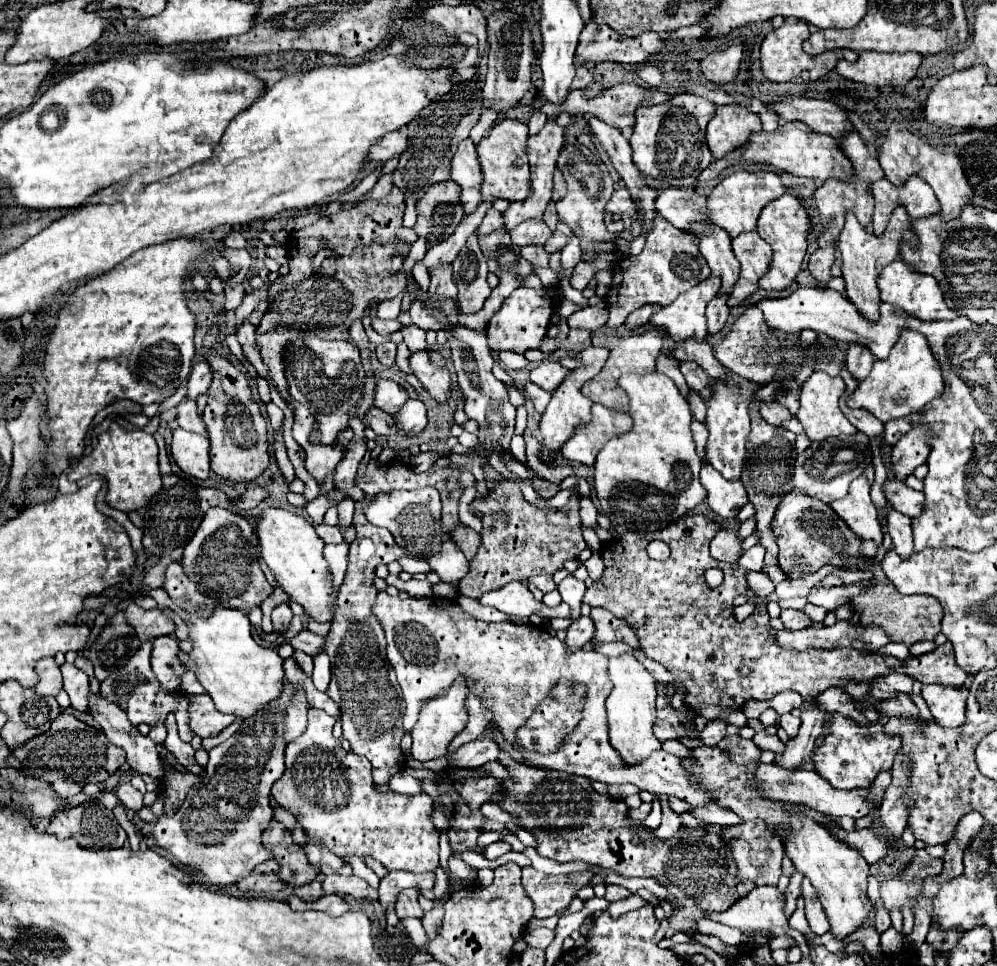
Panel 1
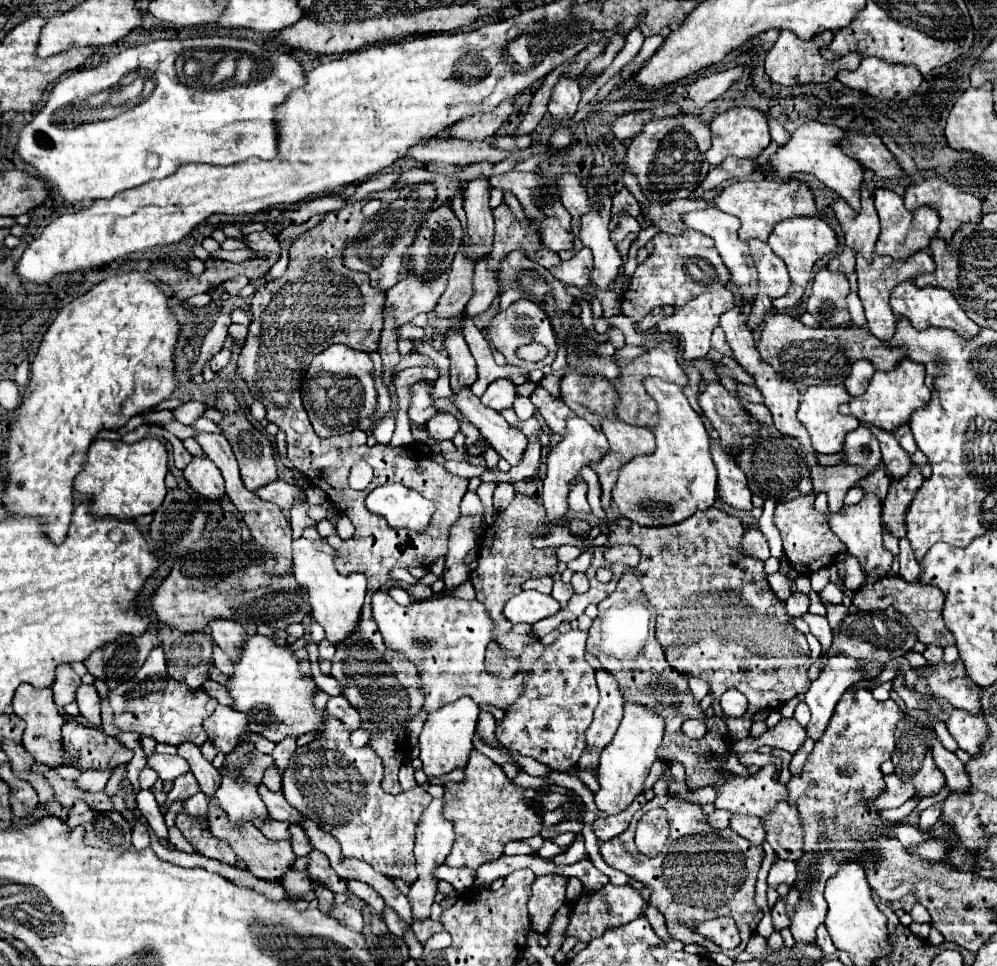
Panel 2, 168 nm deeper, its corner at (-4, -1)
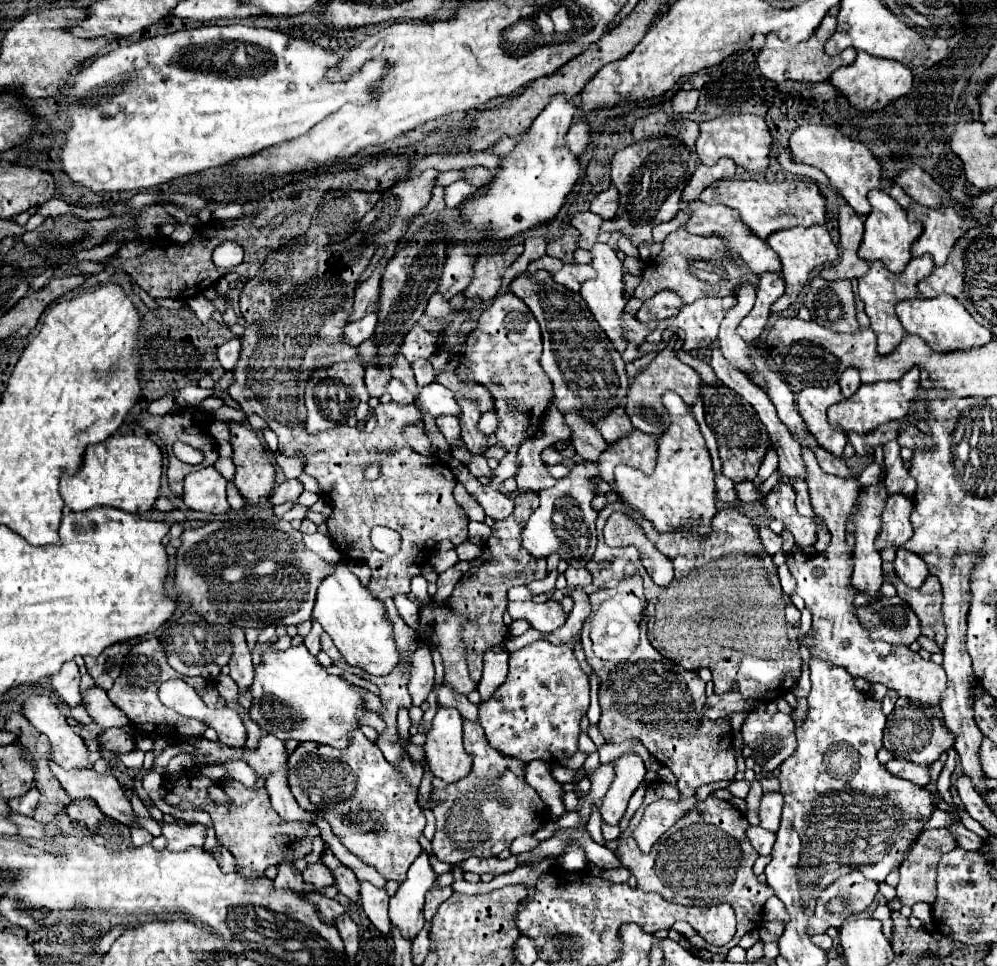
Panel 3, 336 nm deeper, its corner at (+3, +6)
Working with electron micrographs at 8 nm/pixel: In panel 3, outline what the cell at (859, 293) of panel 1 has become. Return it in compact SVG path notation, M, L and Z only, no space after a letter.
M921 256L921 258L913 258L907 268L901 272L901 274L893 274L889 272L887 268L883 268L881 262L873 262L867 276L859 280L859 296L861 300L865 302L865 312L867 316L871 318L871 330L875 332L877 336L877 352L881 356L887 356L889 352L893 352L893 348L897 344L901 344L903 336L905 336L905 328L901 328L901 322L895 314L895 306L901 302L901 300L909 300L909 298L917 298L919 292L917 292L917 282L923 280L925 276L931 274L931 270L935 268L933 264L933 258L931 256Z

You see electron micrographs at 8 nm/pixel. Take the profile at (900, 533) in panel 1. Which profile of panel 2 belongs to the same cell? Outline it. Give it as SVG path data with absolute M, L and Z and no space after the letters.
M906 537L900 539L898 557L900 557L900 577L906 579L906 581L916 581L918 575L920 575L920 565L918 565L918 561L914 557L914 551L912 551L912 547L910 547Z

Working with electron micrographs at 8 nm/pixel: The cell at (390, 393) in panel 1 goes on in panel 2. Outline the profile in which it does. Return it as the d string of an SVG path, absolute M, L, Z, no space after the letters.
M414 383L410 387L410 407L408 407L410 421L424 425L436 413L438 411L434 409L432 399L430 399L430 387L426 383Z

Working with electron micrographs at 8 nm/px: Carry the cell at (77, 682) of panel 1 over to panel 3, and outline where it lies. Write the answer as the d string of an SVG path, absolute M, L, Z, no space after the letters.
M93 686L87 690L87 714L101 726L101 728L117 728L127 726L129 718L109 700L107 692Z

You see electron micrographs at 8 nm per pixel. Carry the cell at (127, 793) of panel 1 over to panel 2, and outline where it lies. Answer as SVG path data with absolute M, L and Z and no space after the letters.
M140 789L140 791L136 793L136 805L138 805L140 813L146 817L148 825L154 829L154 833L156 833L160 839L166 839L166 837L168 837L168 827L166 827L166 823L164 823L164 817L162 817L162 813L160 813L160 807L158 807L154 795L152 795L150 791Z

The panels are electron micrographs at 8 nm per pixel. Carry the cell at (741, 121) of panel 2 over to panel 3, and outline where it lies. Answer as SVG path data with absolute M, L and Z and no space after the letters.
M733 114L733 116L721 116L721 118L701 124L701 136L697 140L697 154L699 154L699 160L707 166L713 166L719 158L727 156L737 166L743 166L747 172L763 174L769 166L771 142L773 142L771 134L769 134L767 124L761 116Z

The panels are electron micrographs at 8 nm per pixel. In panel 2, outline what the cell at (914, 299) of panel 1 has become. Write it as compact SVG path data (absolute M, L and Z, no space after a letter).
M914 281L898 283L890 293L890 305L892 305L896 315L910 319L910 323L916 329L946 327L946 329L960 333L962 337L974 337L974 335L980 333L980 327L972 319L966 317L966 313L962 311L962 307L954 299L954 295L948 293L946 289L940 289L940 287L916 287Z

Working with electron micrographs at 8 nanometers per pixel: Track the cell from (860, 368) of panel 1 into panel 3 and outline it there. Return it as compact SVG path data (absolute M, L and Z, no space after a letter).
M847 368L841 378L839 378L839 386L841 386L841 392L845 398L853 396L857 392L857 388L861 386L861 380L859 380L859 372L855 368Z

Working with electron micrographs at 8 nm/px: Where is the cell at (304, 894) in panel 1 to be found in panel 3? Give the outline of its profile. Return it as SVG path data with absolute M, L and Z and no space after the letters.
M313 892L313 894L307 894L307 896L309 896L311 904L317 906L317 912L321 916L321 920L325 920L327 924L335 924L337 916L345 914L345 908L337 900L331 900L321 892Z

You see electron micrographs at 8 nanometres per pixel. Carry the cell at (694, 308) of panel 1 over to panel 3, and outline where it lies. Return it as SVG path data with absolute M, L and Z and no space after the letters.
M735 296L727 298L701 298L695 304L685 306L677 316L661 320L657 330L647 336L647 342L661 342L661 336L667 328L681 328L685 332L683 350L705 348L717 340L719 324L725 318L725 312L737 304Z

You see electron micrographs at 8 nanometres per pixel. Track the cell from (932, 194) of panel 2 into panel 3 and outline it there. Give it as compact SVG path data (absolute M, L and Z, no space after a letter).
M913 204L909 208L909 220L921 222L923 232L919 240L913 242L911 254L923 256L931 254L935 258L935 264L945 264L949 252L953 250L953 244L959 240L959 236L965 236L965 232L973 226L977 226L975 220L969 220L959 214L953 206L945 206L941 210L931 210L921 204Z

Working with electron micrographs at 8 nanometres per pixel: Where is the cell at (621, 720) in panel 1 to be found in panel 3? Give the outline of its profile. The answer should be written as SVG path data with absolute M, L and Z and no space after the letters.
M629 752L619 760L615 760L615 780L607 790L603 806L599 810L605 824L617 826L621 822L627 810L627 802L631 794L637 790L637 786L643 782L643 776L645 776L645 766L635 752Z

